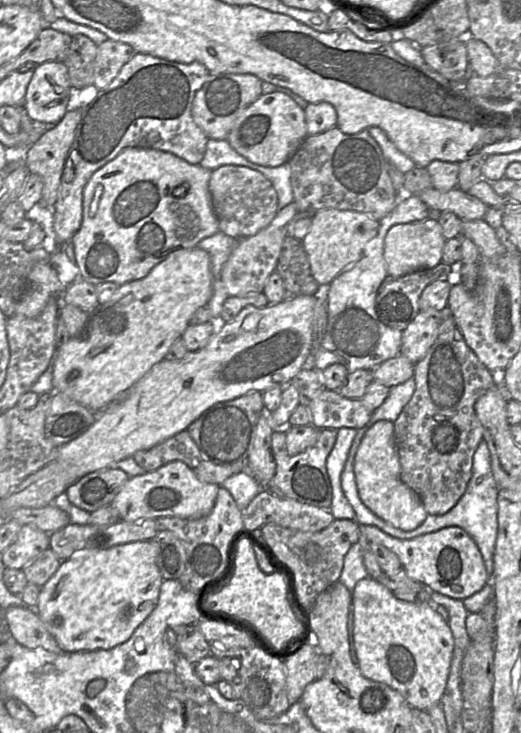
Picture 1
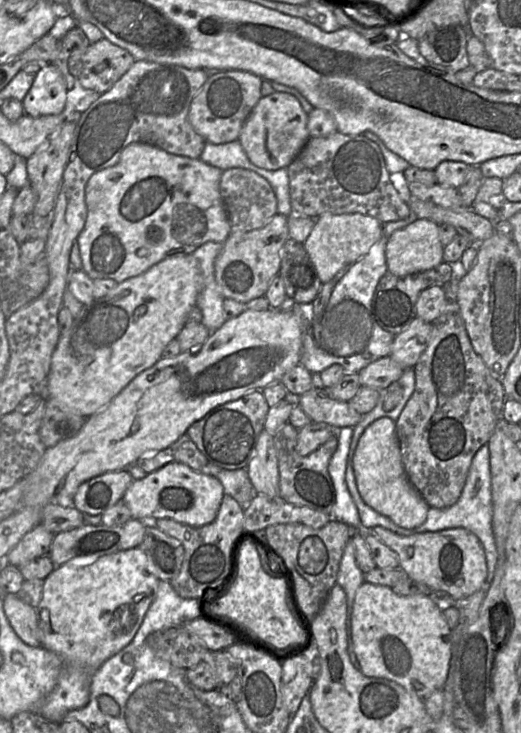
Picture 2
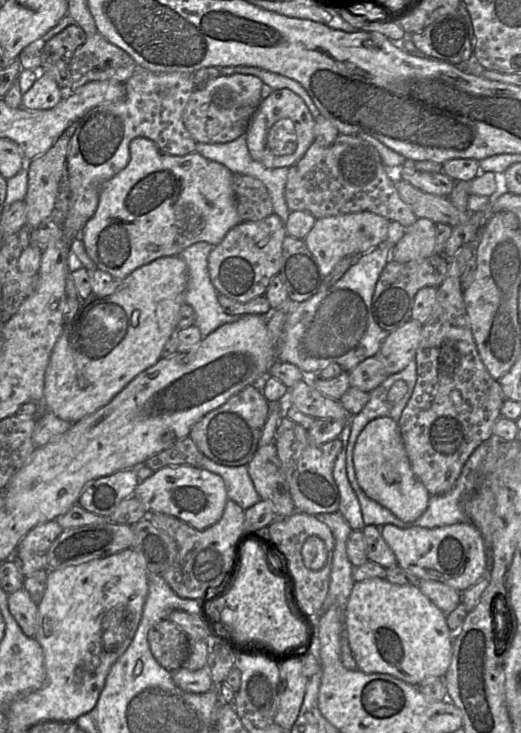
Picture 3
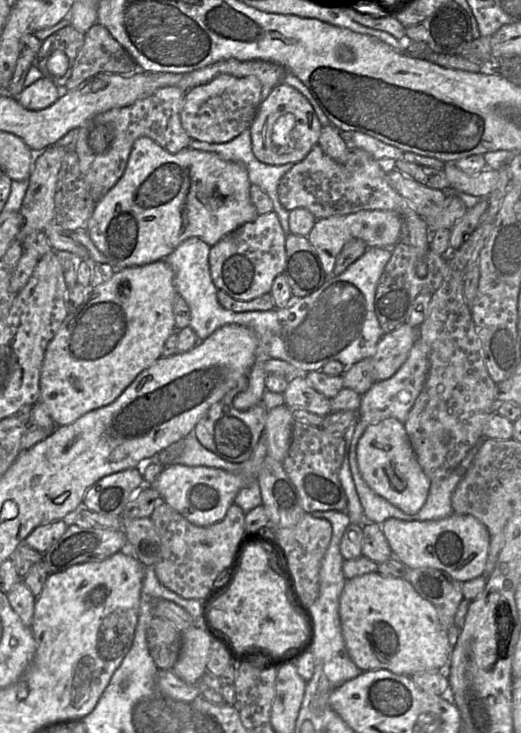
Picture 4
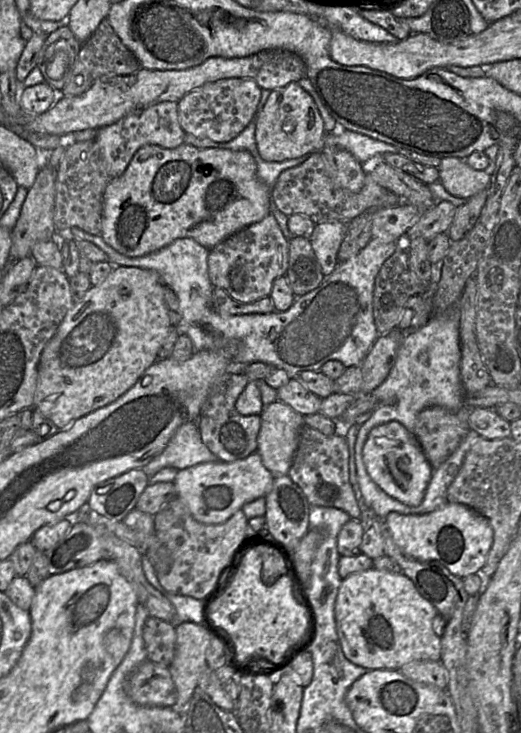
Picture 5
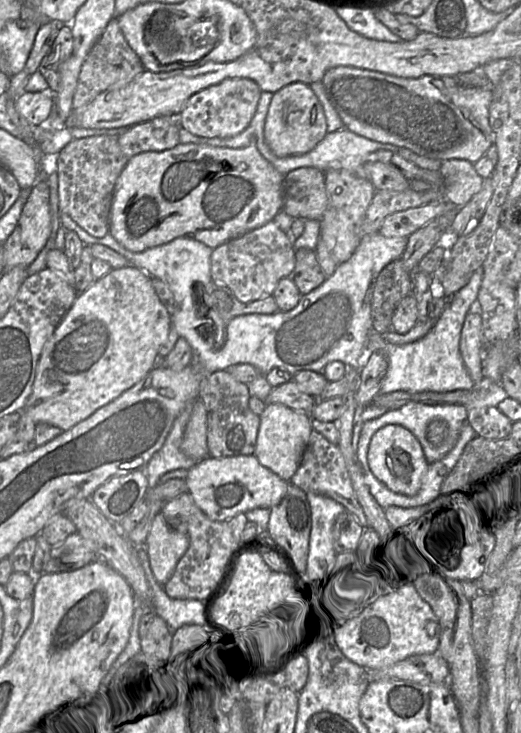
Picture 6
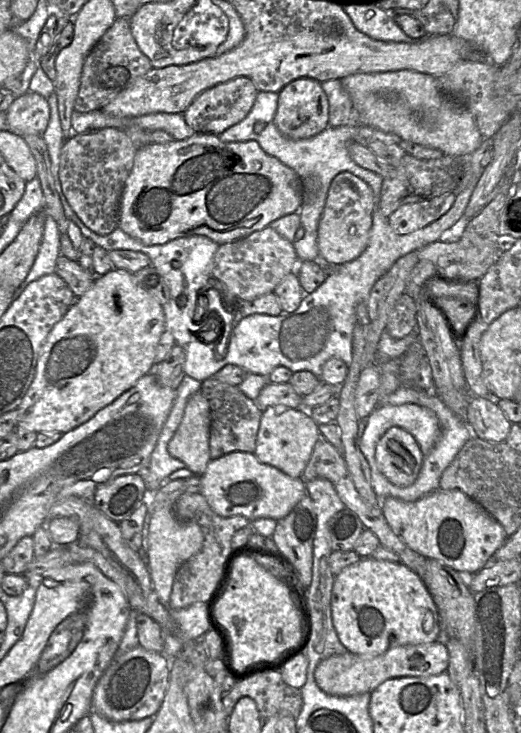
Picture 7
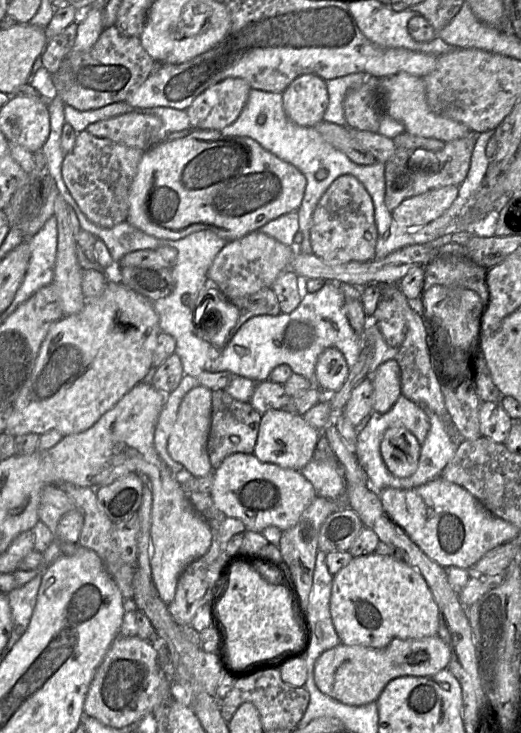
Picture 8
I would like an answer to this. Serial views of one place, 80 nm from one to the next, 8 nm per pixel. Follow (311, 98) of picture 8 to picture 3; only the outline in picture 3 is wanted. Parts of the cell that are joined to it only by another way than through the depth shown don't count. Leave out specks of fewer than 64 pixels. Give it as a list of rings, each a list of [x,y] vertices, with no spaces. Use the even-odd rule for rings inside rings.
[[[289,89],[274,90],[261,101],[246,129],[250,155],[267,168],[291,167],[315,141],[314,124],[315,118],[301,97]]]

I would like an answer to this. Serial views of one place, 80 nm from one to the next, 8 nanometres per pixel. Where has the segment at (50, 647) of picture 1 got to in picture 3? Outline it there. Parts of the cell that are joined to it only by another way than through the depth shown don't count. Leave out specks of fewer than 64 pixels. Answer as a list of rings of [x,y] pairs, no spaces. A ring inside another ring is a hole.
[[[21,588],[7,595],[8,609],[23,633],[35,638],[37,629],[37,605],[29,593]]]

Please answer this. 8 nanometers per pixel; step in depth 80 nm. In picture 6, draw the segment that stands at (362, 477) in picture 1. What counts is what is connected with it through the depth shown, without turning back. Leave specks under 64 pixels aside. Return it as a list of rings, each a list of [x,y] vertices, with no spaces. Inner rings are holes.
[[[397,424],[386,425],[373,435],[367,460],[371,472],[382,484],[395,493],[407,496],[413,496],[420,490],[429,465],[418,439]]]

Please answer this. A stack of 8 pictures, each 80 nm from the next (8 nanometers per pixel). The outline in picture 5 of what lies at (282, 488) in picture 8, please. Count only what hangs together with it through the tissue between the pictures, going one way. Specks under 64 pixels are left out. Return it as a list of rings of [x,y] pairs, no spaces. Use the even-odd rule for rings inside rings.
[[[256,451],[234,462],[208,462],[179,470],[173,483],[177,497],[185,503],[196,521],[217,525],[225,523],[245,504],[265,497],[273,487],[273,480],[274,476],[263,465]]]

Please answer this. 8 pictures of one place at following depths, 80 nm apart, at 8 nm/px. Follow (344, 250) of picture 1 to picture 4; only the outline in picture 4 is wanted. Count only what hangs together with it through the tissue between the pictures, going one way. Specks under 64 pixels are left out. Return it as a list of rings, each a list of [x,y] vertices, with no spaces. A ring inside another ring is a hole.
[[[363,210],[352,214],[318,219],[307,238],[318,254],[326,276],[329,277],[334,270],[337,257],[349,240],[362,239],[368,248],[393,248],[400,240],[402,226],[401,217],[394,212]]]

